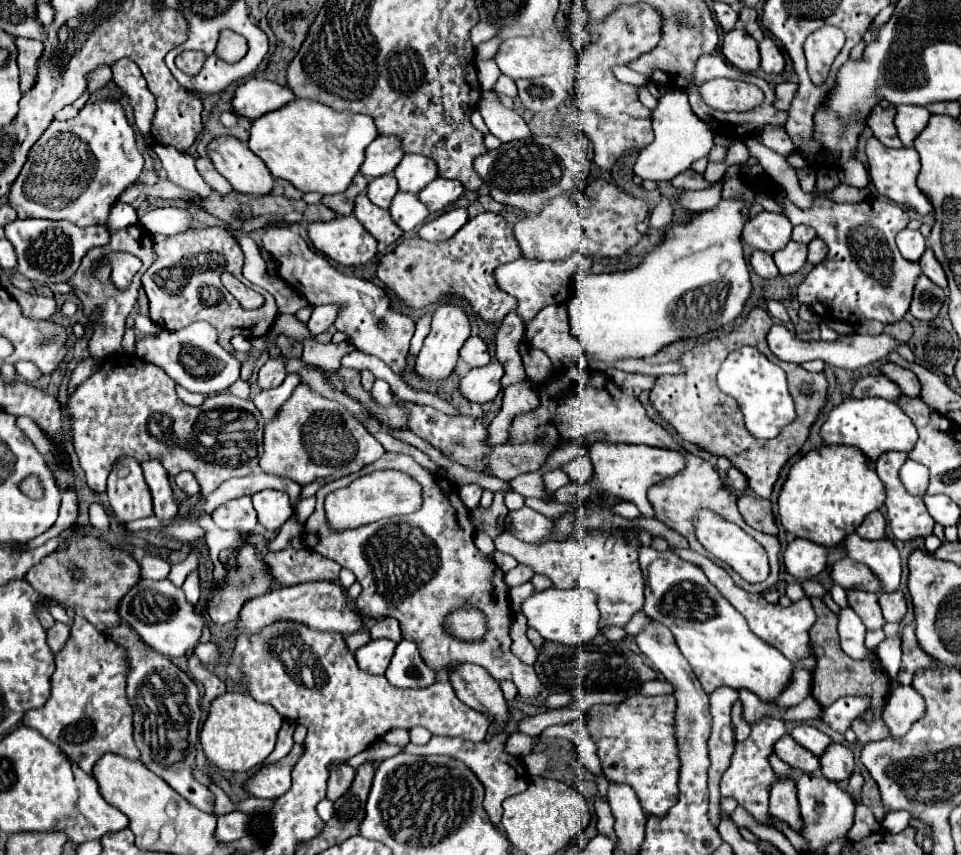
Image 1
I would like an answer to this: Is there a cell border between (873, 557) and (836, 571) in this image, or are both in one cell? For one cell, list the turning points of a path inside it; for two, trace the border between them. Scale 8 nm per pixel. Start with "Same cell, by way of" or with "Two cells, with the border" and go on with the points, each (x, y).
Two cells, with the border (848, 557), (861, 564), (866, 564), (867, 568), (871, 569), (871, 572), (874, 573), (882, 584), (881, 592)

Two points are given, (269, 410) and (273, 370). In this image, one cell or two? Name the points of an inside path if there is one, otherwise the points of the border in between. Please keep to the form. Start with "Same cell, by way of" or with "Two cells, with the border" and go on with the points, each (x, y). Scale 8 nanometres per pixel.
Two cells, with the border (262, 391), (270, 390), (271, 388), (280, 386), (283, 383), (283, 380), (285, 380), (285, 378), (288, 375)

